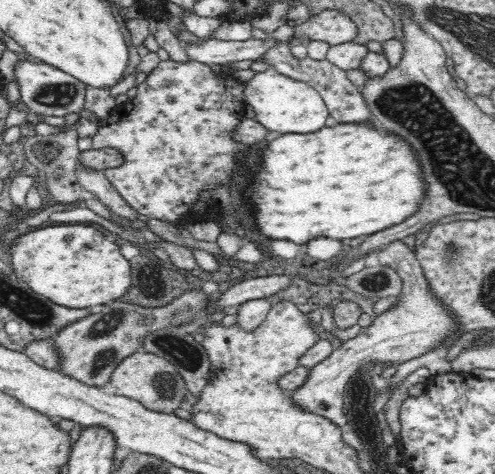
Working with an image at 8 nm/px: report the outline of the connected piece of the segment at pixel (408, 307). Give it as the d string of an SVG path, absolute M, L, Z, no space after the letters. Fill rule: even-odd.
M396 240L384 246L377 256L380 263L388 264L400 273L403 285L400 294L402 304L375 317L371 325L362 327L354 338L334 349L326 360L311 366L308 382L304 382L298 390L292 391L292 397L298 405L330 419L345 429L347 419L342 411L342 396L345 386L358 370L370 369L374 364L393 365L408 362L430 350L430 347L435 347L446 335L455 331L451 314L439 304L439 300L432 297L414 251L409 250L402 240Z

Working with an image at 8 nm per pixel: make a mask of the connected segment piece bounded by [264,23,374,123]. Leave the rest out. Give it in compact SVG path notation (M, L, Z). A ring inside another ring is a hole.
M285 23L278 34L275 35L274 46L266 54L267 61L273 65L274 70L288 78L306 82L322 95L326 106L329 108L329 116L334 118L337 123L349 123L360 121L372 121L373 115L370 115L364 105L364 96L358 92L356 86L351 82L347 72L330 62L328 59L316 60L307 57L304 60L294 59L290 53L291 41L295 38L295 31L292 26Z

